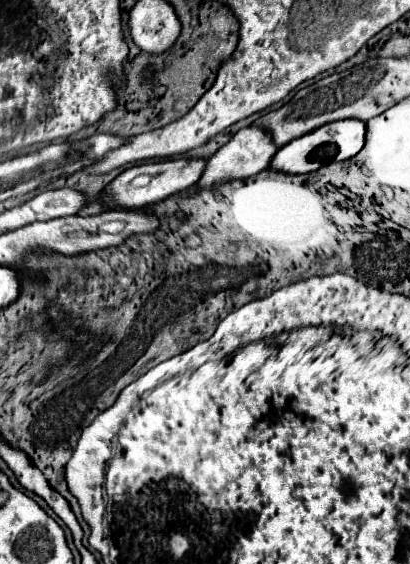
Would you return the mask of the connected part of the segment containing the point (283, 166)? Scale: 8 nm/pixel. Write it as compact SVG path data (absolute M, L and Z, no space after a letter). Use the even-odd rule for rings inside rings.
M347 119L347 121L335 121L327 127L315 129L303 137L299 137L297 141L287 143L285 147L281 147L275 157L271 159L269 169L271 171L279 171L279 173L289 173L289 175L303 175L303 173L311 173L321 169L323 165L329 165L333 161L347 161L353 159L365 143L365 123L357 121L357 119Z

